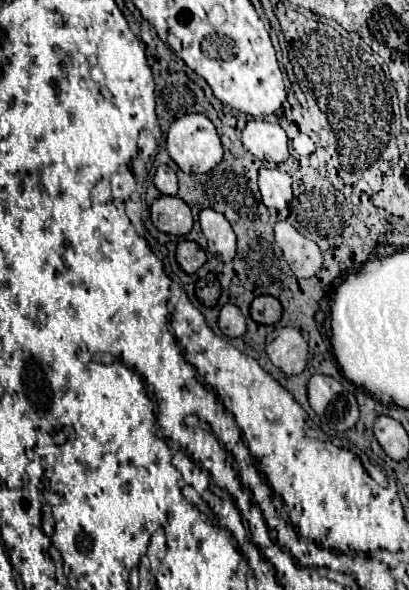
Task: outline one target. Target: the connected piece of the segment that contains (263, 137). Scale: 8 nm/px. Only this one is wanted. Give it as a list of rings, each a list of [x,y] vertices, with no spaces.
[[[248,120],[242,130],[242,144],[256,158],[278,164],[284,162],[288,154],[288,136],[280,124],[266,120]]]

